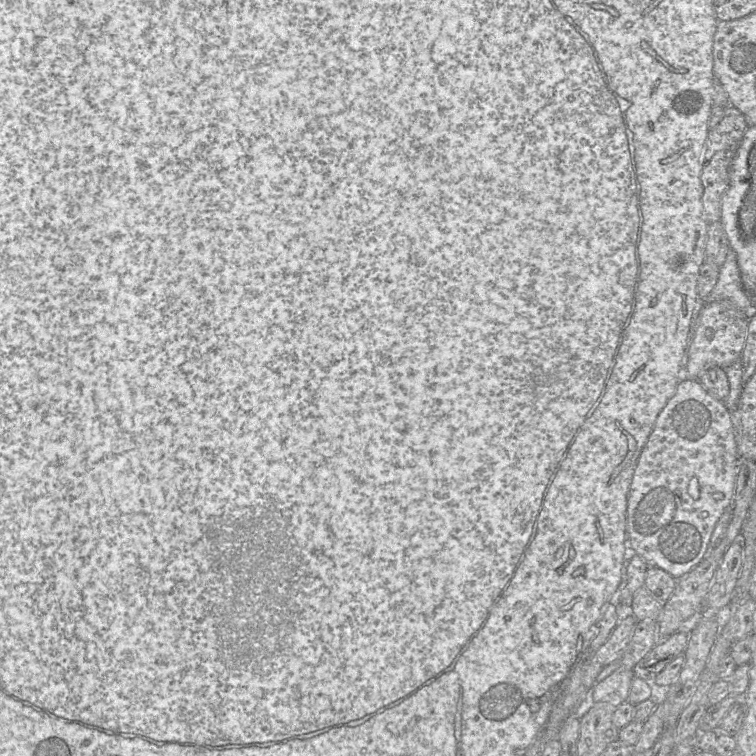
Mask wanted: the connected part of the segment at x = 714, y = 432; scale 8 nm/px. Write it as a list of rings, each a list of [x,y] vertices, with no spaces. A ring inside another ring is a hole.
[[[683,377],[658,414],[630,481],[630,554],[638,554],[648,567],[661,568],[676,580],[688,574],[704,558],[723,513],[732,509],[738,470],[730,410],[699,380]]]

